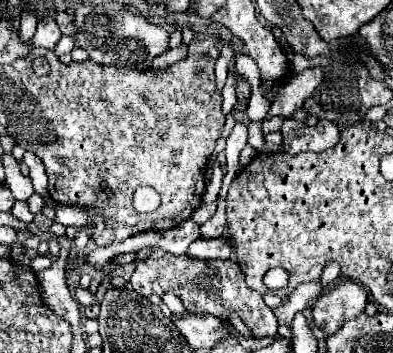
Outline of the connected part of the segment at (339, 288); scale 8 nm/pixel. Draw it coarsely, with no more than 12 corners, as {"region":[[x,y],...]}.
{"region":[[340,283],[314,303],[314,323],[334,335],[364,313],[360,285]]}

